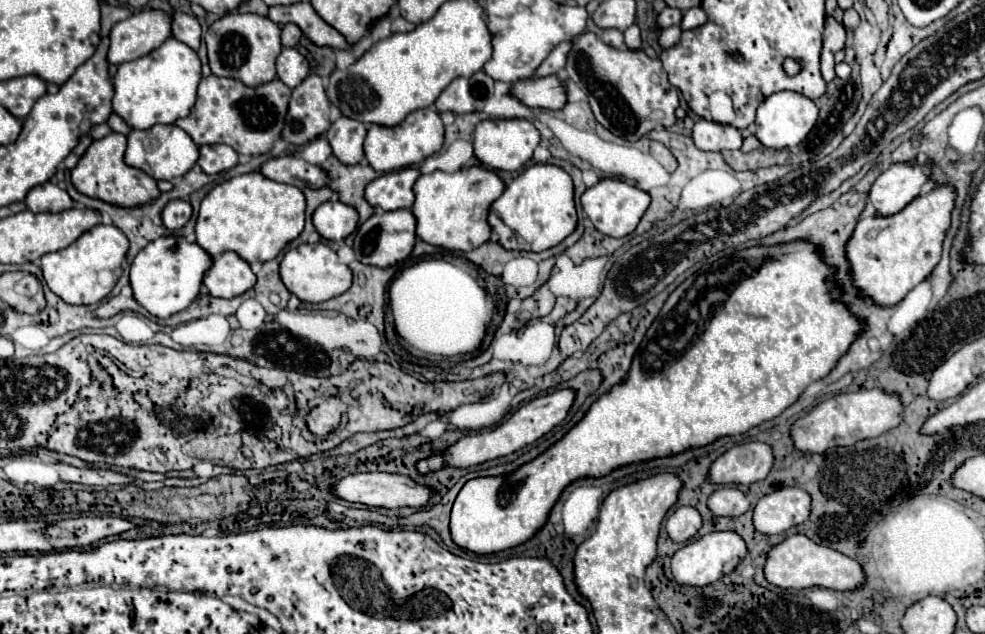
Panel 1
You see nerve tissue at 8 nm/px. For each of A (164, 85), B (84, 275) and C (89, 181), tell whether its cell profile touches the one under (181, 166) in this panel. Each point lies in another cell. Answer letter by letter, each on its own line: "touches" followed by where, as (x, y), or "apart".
A: touches (152, 126)
B: apart
C: touches (134, 166)

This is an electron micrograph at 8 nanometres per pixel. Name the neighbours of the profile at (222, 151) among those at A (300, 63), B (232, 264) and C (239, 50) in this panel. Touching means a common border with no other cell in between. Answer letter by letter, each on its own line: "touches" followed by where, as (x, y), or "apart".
A: apart
B: apart
C: apart

